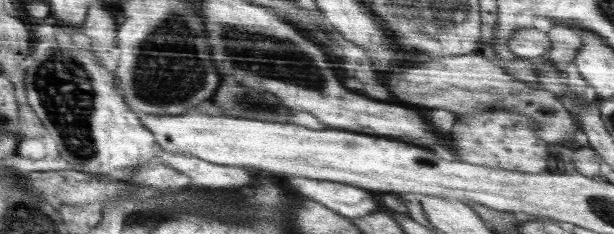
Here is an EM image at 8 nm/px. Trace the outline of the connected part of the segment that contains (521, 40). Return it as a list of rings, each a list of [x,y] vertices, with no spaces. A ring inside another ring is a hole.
[[[518,29],[510,35],[509,48],[520,58],[531,59],[534,57],[547,57],[553,42],[548,33],[534,29]]]

